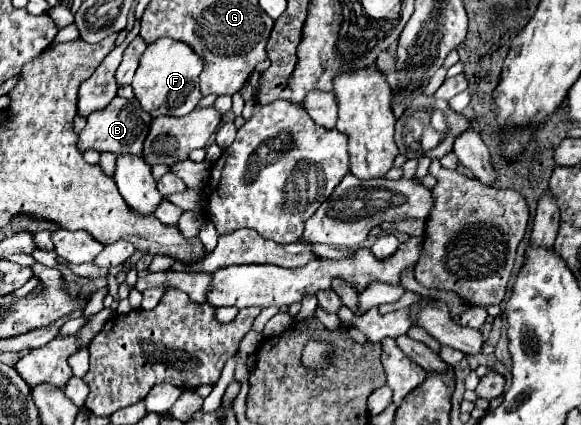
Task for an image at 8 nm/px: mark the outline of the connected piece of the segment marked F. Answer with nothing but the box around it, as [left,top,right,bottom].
[132,39,202,117]

